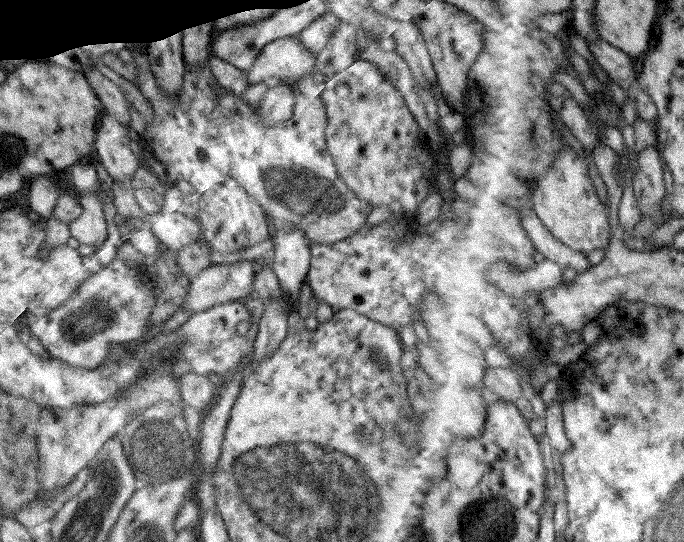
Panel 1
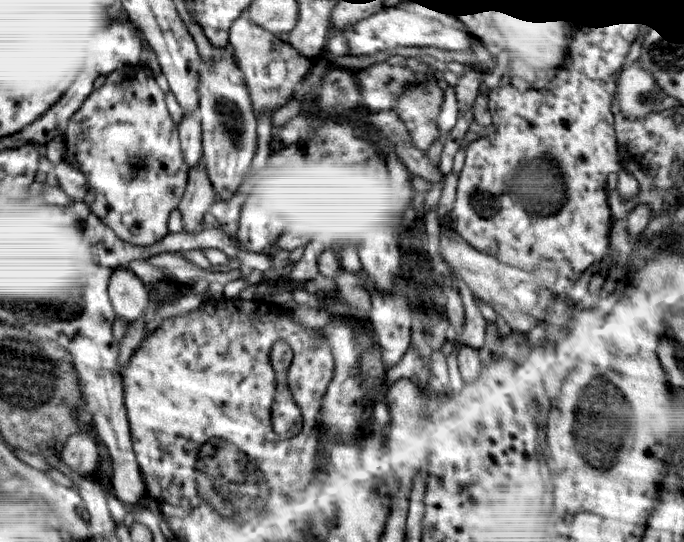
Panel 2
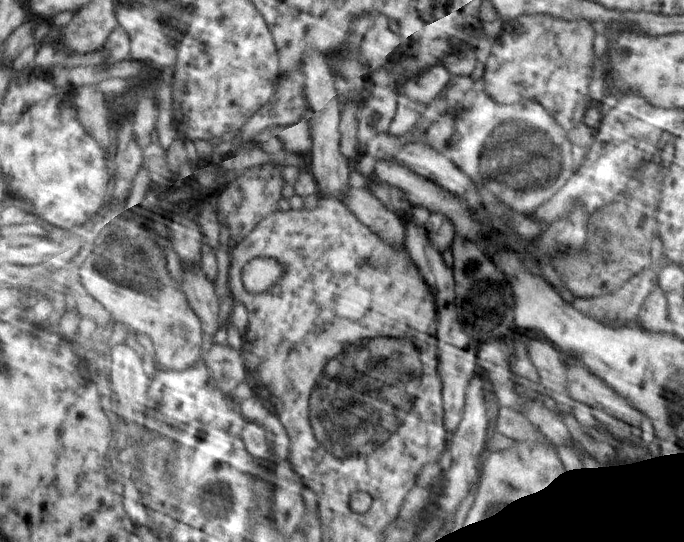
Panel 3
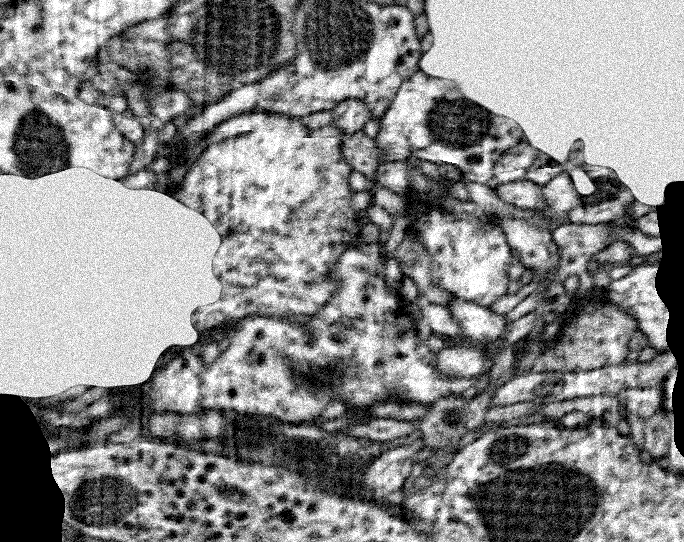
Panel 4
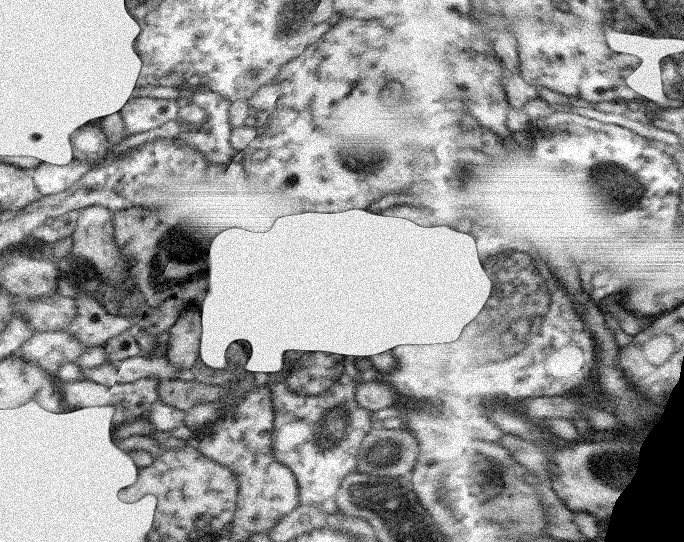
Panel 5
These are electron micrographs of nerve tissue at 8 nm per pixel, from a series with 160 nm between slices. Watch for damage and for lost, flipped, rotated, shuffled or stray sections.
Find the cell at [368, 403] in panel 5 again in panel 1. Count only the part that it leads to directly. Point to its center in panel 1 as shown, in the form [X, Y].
[198, 393]

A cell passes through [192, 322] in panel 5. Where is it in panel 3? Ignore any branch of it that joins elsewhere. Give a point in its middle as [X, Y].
[413, 97]

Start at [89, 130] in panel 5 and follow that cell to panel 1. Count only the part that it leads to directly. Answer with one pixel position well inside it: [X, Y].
[335, 60]

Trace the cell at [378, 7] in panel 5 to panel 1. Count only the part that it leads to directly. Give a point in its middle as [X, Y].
[563, 200]

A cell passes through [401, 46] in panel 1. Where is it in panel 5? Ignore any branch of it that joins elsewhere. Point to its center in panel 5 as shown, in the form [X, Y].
[140, 115]

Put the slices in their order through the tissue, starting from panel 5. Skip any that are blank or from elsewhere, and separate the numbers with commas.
5, 1, 3, 2, 4

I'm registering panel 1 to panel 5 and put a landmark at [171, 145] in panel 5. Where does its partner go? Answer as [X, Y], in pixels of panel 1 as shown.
[404, 139]

